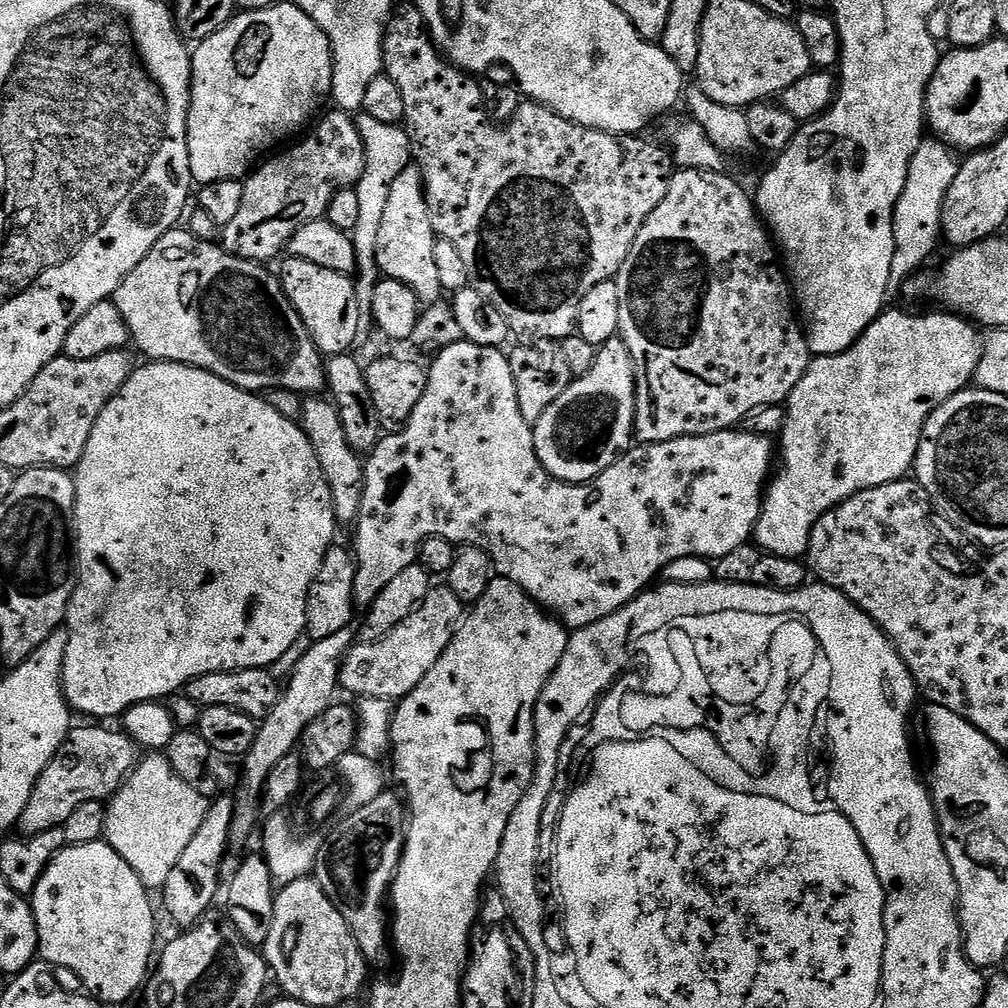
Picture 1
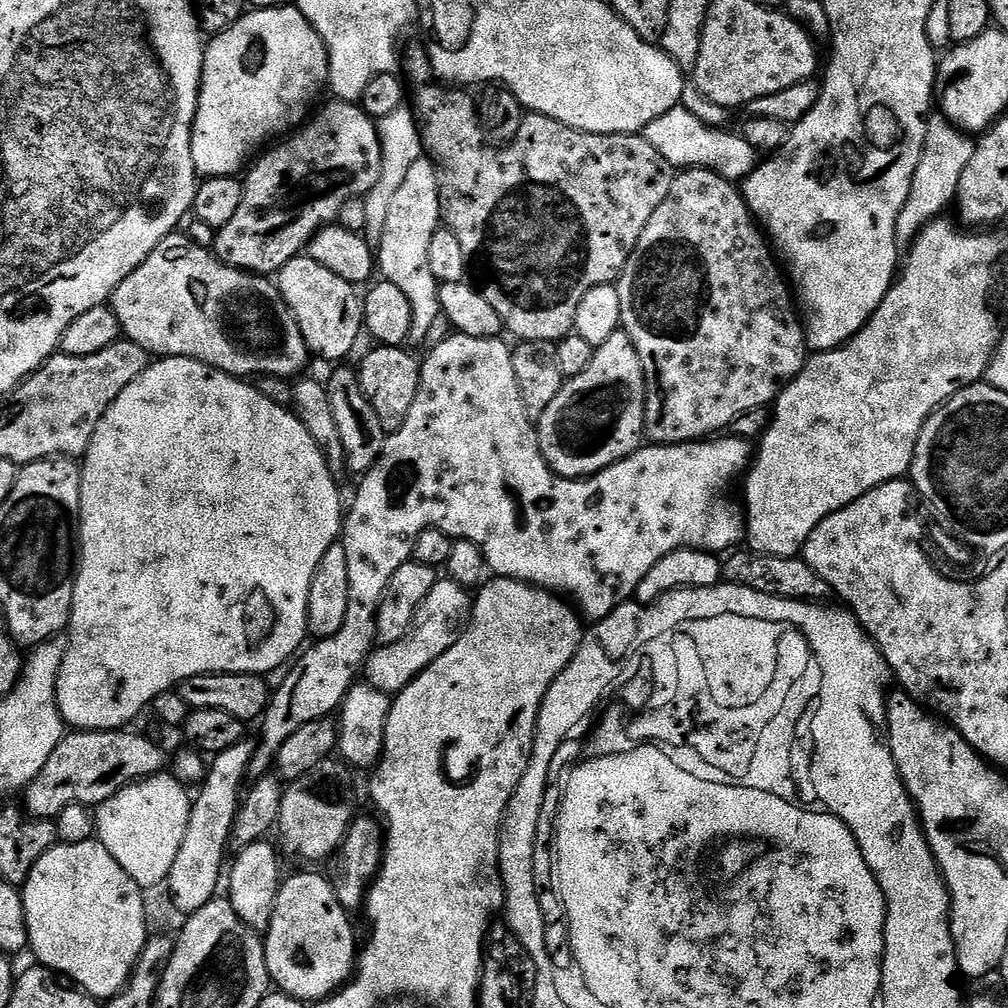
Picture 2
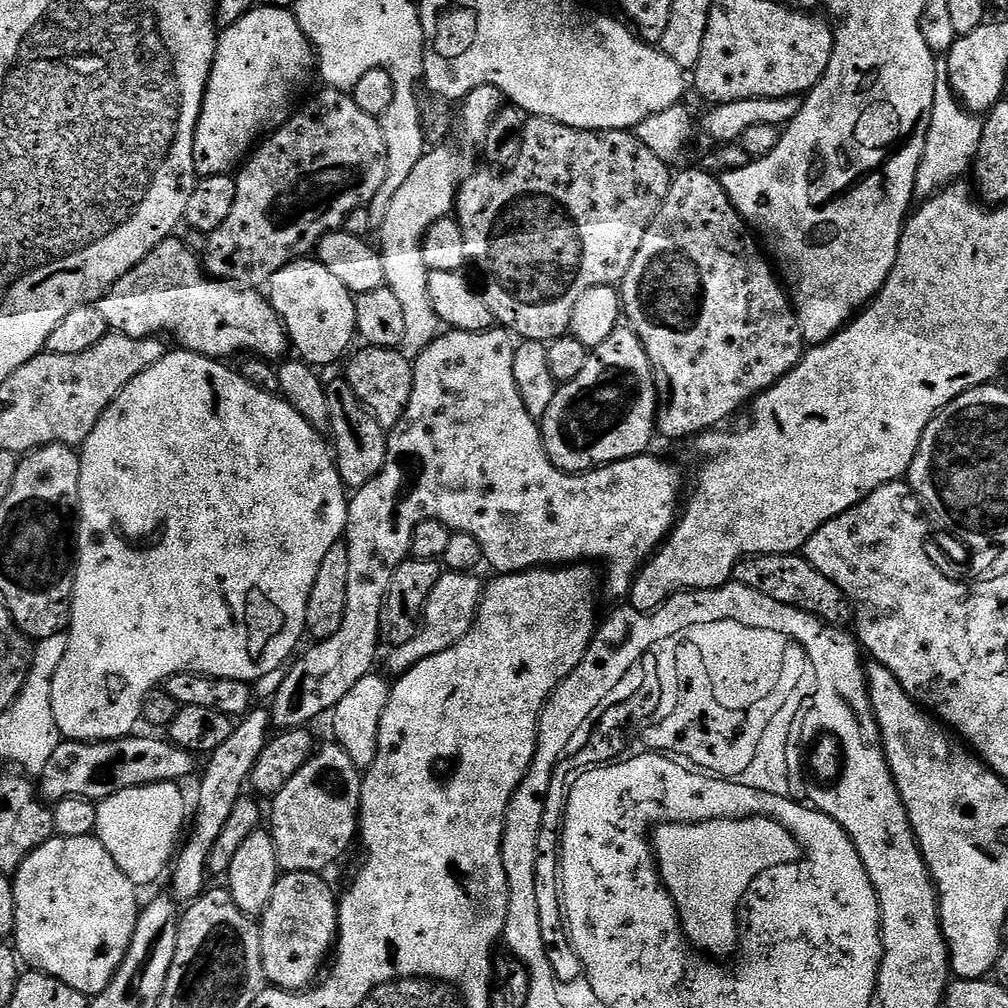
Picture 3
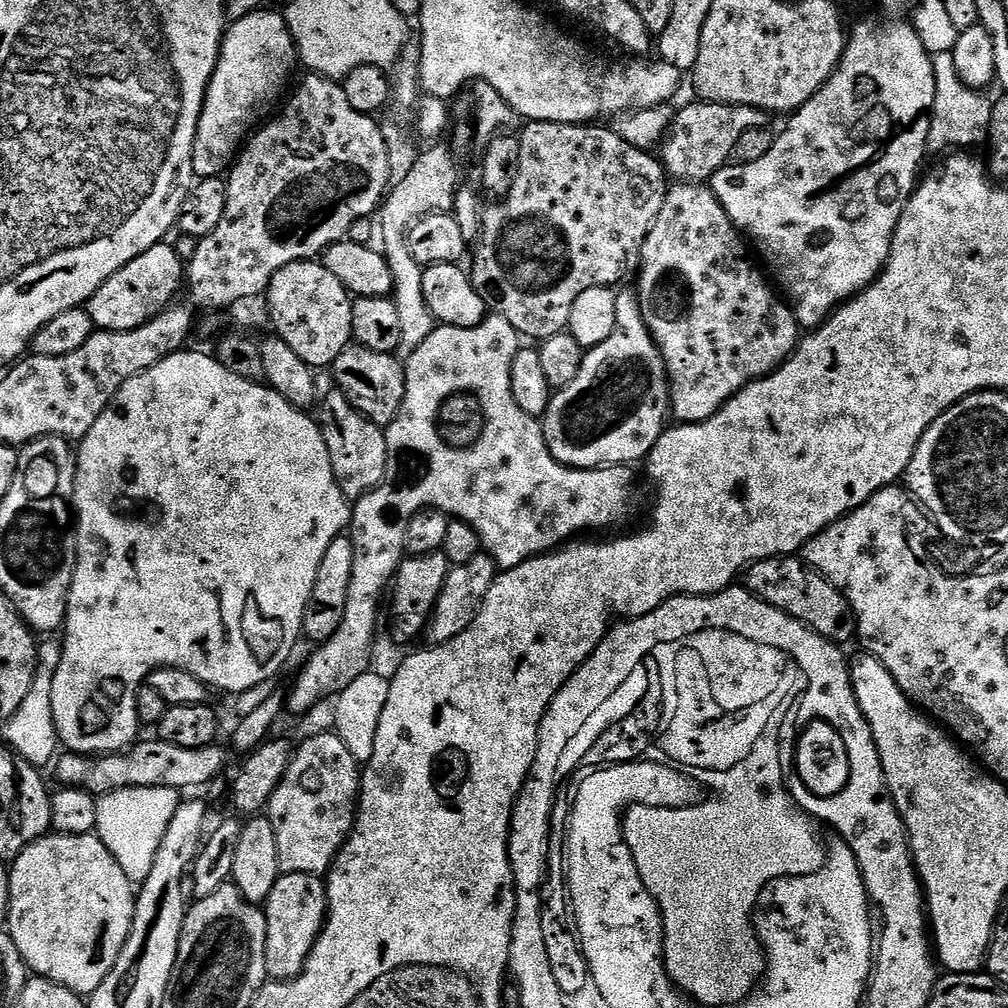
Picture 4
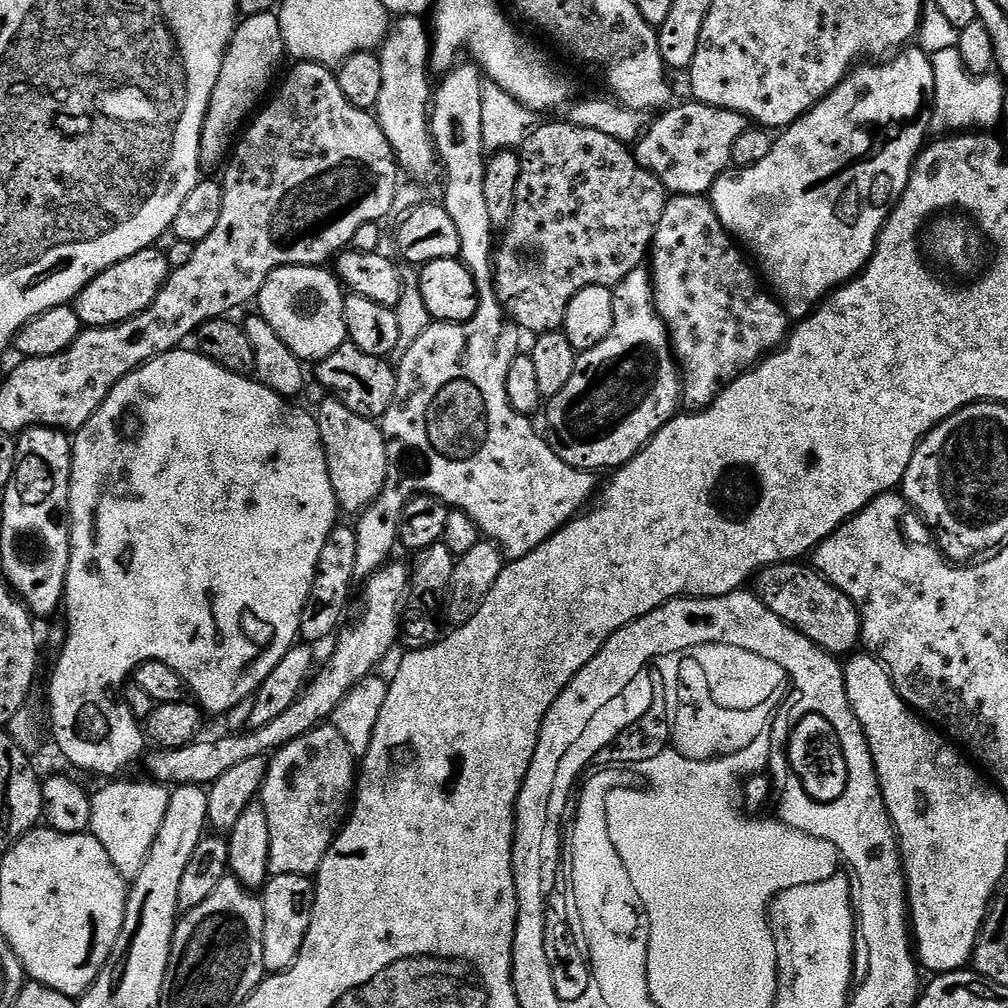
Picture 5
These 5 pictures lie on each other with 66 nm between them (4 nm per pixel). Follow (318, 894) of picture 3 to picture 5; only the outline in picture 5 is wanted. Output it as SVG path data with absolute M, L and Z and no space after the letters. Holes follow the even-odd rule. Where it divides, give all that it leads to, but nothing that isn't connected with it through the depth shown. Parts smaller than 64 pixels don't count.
M282 874L272 876L262 889L264 902L264 937L262 954L265 973L285 972L298 958L306 930L310 930L312 907L316 897L315 883L309 877Z

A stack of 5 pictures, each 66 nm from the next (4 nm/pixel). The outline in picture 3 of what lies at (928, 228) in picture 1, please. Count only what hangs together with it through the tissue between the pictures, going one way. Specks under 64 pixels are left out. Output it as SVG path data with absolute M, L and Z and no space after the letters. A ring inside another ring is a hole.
M940 62L936 66L936 89L934 106L930 114L930 126L926 134L926 146L922 150L922 162L918 162L916 196L935 196L942 188L957 183L964 175L969 175L978 154L978 142L982 142L983 119L973 114L961 104L956 92L948 83L948 65Z

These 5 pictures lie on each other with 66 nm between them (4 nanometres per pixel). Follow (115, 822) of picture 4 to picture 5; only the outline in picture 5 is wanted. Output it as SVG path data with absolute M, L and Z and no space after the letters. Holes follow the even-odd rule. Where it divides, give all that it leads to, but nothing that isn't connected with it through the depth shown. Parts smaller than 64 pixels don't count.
M128 778L105 783L108 784L105 788L91 793L92 827L90 832L98 842L102 842L102 850L110 854L110 862L114 862L118 871L125 878L135 878L150 854L150 846L154 846L158 838L158 830L162 830L170 792L163 784L155 782L139 784L136 780L124 779Z

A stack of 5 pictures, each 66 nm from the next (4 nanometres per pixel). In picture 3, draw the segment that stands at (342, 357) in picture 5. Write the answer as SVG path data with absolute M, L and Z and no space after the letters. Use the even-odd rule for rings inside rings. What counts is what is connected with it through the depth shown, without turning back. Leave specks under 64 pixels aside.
M367 346L358 348L347 357L347 360L349 359L348 369L342 372L343 379L347 380L350 390L354 390L356 399L376 419L378 426L386 430L394 429L406 414L410 402L410 394L414 386L413 361L404 358L399 348L370 348Z

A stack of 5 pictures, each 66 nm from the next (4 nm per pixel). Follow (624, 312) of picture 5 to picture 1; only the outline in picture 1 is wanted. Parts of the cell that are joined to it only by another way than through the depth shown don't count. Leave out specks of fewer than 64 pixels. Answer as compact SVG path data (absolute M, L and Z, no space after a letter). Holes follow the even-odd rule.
M613 338L597 347L594 366L590 366L590 370L586 370L586 374L575 377L572 383L569 384L568 389L566 389L552 405L546 406L546 414L542 414L542 418L538 418L538 422L532 430L532 437L534 438L534 450L538 454L541 466L545 468L555 480L562 480L565 484L586 484L588 481L593 480L598 474L605 472L615 460L620 459L629 448L633 447L635 430L636 367L634 366L634 358L630 358L630 350L626 350L626 342L624 340Z

